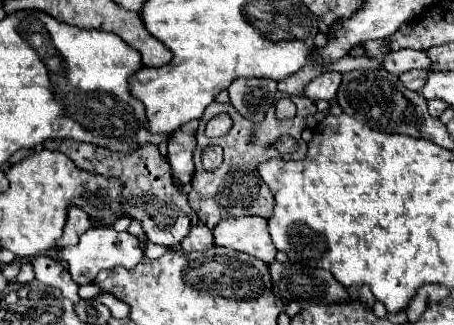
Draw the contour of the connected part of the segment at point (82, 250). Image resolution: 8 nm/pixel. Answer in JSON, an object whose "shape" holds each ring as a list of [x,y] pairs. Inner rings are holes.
{"shape":[[[90,227],[86,233],[80,235],[78,245],[60,249],[60,259],[68,265],[68,271],[72,273],[74,281],[84,285],[94,281],[102,269],[112,269],[118,265],[126,269],[136,267],[144,259],[144,249],[146,249],[146,239],[140,239],[128,231],[118,233],[114,227]]]}

